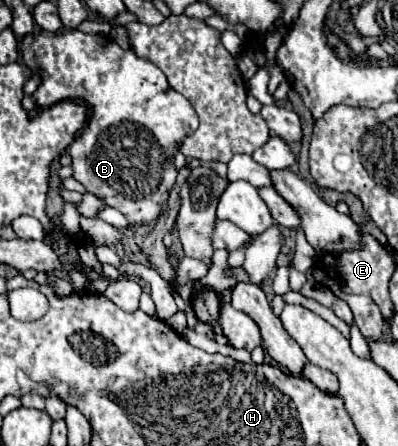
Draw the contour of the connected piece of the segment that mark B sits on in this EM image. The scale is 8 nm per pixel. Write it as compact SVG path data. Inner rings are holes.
M41 30L39 36L25 34L19 42L19 50L21 62L31 70L31 74L41 76L41 84L33 92L35 106L47 108L61 100L77 100L87 102L91 108L87 126L67 148L73 160L73 178L81 182L87 192L99 196L107 206L119 210L129 222L127 228L133 230L139 224L157 222L161 208L169 198L169 190L177 180L173 156L179 152L183 138L191 136L199 128L199 118L191 102L169 86L165 74L155 64L135 56L133 50L123 50L107 36L85 34L81 30L71 30L65 34Z

